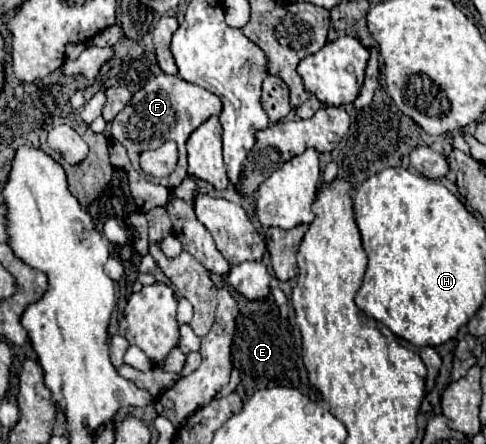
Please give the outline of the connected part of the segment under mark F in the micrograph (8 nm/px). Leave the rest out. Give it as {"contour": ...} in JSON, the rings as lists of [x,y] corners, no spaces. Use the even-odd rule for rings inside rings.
{"contour":[[[161,73],[161,75],[153,77],[143,89],[139,89],[133,95],[133,99],[127,103],[127,107],[113,119],[111,135],[113,135],[113,139],[121,141],[127,147],[129,159],[139,173],[141,173],[139,155],[143,151],[161,147],[165,141],[175,141],[179,147],[179,163],[177,163],[175,171],[171,175],[167,175],[167,179],[165,177],[157,179],[157,177],[149,177],[149,175],[145,175],[145,177],[149,181],[155,181],[155,183],[161,183],[167,187],[177,187],[189,175],[189,171],[187,171],[187,149],[185,149],[187,139],[191,137],[193,129],[197,129],[197,125],[203,125],[213,115],[221,115],[221,99],[217,95],[205,91],[203,87],[187,83],[175,75]]]}

